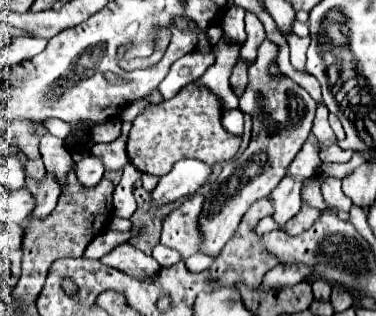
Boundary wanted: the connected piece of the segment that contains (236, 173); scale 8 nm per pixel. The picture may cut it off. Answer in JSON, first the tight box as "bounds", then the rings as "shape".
{"bounds":[200,40,316,254],"shape":[[[264,40],[258,48],[256,62],[248,66],[248,90],[244,90],[244,94],[240,96],[240,110],[252,116],[252,140],[240,158],[224,164],[216,184],[212,184],[212,192],[204,202],[204,210],[200,214],[200,230],[204,232],[204,254],[220,254],[228,238],[232,238],[232,234],[238,230],[240,218],[246,214],[252,202],[266,198],[286,176],[290,162],[310,134],[316,102],[292,78],[270,76],[270,68],[272,62],[276,62],[278,52],[280,48],[272,40]]]}

